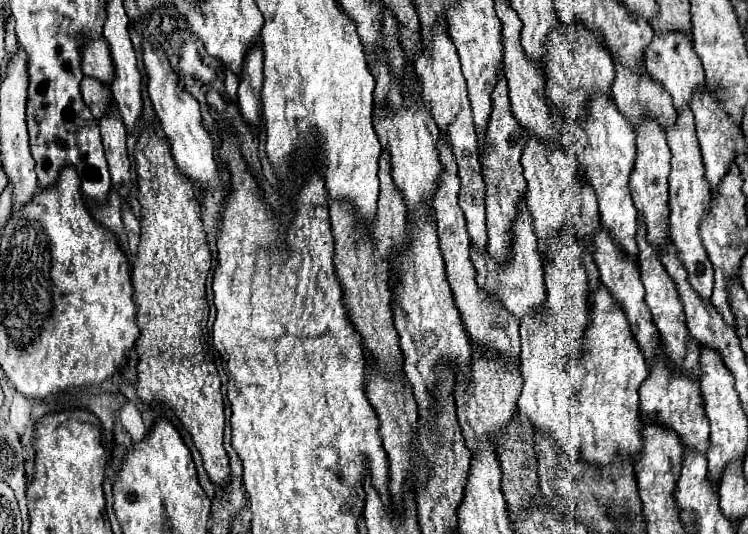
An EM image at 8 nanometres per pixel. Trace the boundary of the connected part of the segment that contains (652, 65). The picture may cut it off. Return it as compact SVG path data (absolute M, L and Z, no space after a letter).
M654 35L652 43L648 45L646 71L660 87L664 87L670 93L676 111L680 111L692 101L694 87L704 85L704 71L700 67L700 59L696 59L692 43L688 43L688 39L680 39L680 35Z

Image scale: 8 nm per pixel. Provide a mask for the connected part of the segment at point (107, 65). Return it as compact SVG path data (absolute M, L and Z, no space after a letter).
M106 39L84 43L84 59L82 59L84 75L110 85L114 81L114 61L110 55L110 47Z

